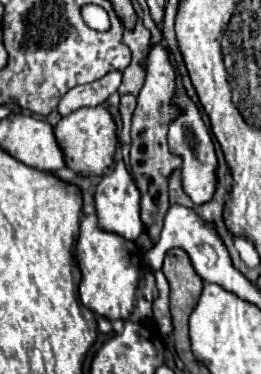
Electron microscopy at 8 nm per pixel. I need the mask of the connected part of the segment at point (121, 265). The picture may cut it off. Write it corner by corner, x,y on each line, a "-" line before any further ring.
89,214
89,216
83,216
81,220
75,254
81,270
81,284
79,284
81,302
89,310
109,320
117,320
117,318
127,320
135,304
135,290
137,290
139,268
141,268
137,246
125,240
123,236
101,230
97,224
97,216

